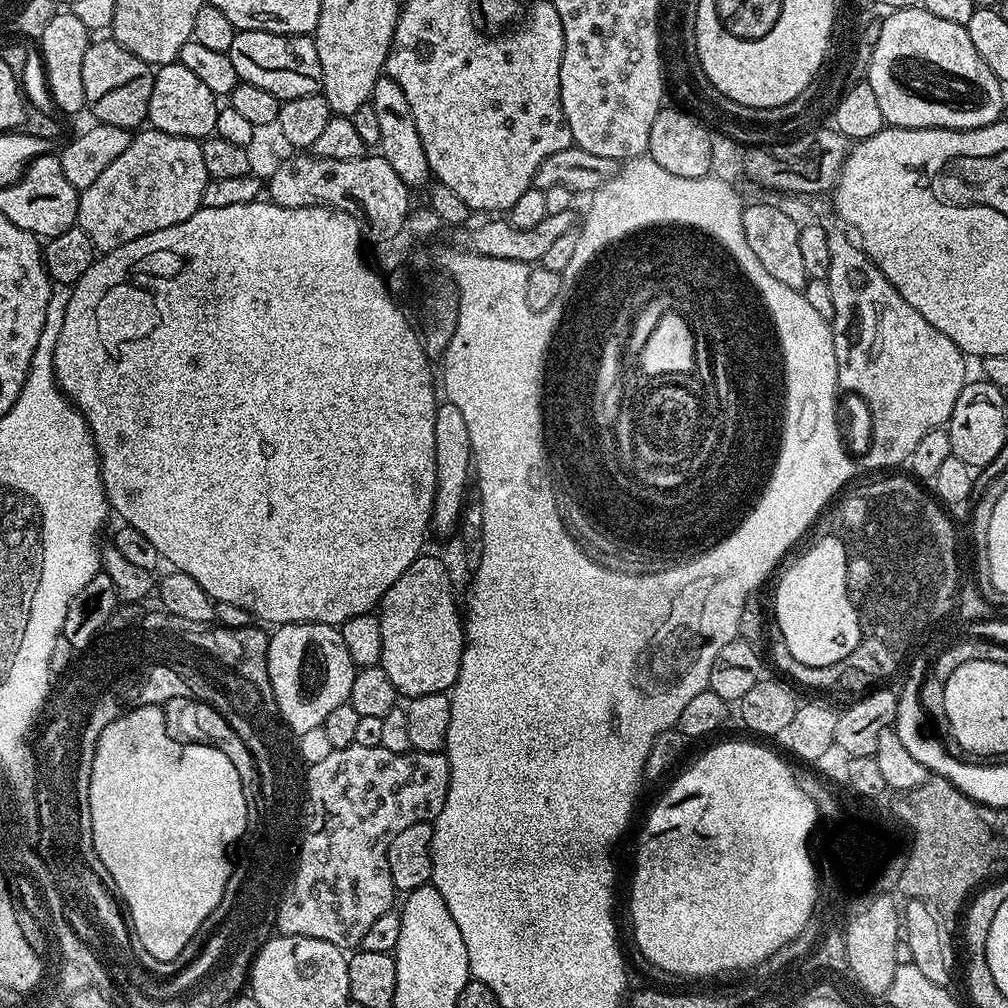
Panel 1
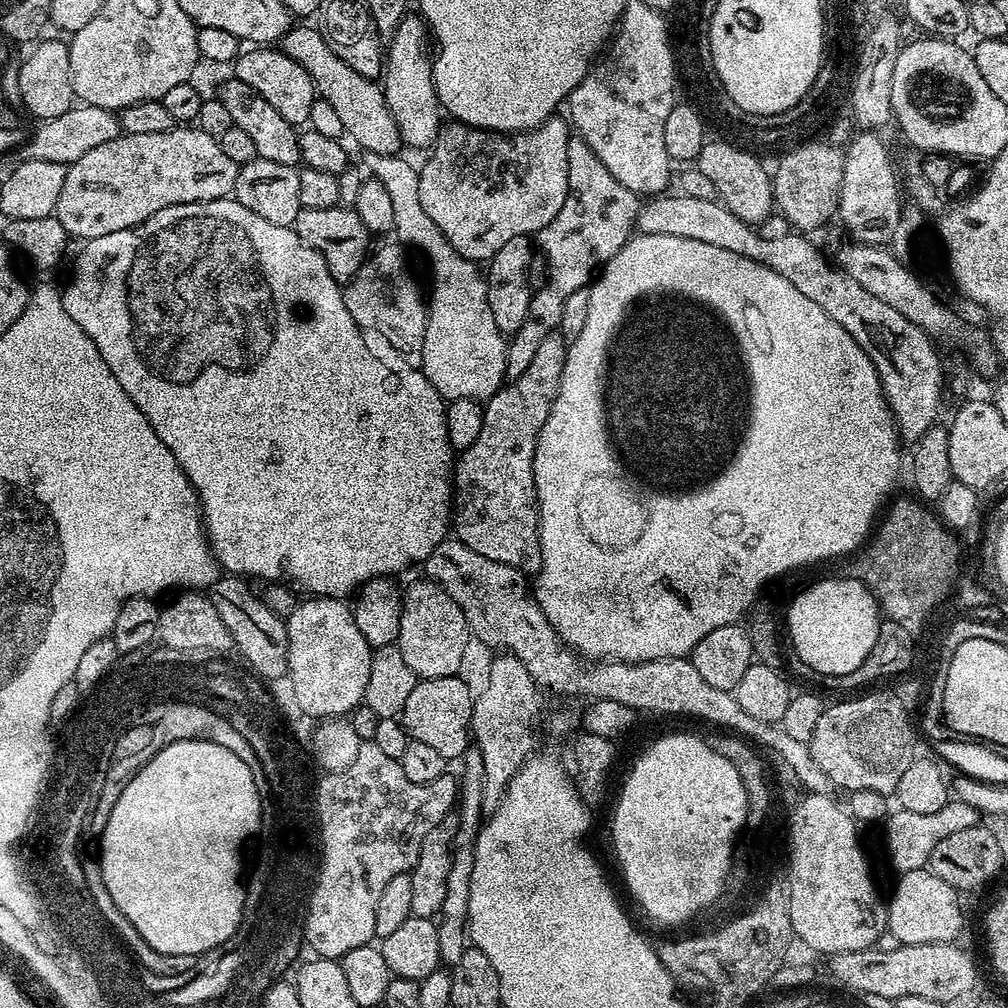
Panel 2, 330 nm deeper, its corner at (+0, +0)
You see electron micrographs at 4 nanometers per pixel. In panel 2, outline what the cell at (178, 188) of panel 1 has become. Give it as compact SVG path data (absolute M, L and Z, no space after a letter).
M173 126L162 134L121 134L115 136L110 142L102 142L102 146L96 147L95 150L82 154L82 158L78 158L78 162L67 165L67 169L66 182L62 182L62 194L58 194L58 206L54 214L58 218L58 222L62 222L62 226L66 226L69 237L76 239L77 236L77 241L80 242L102 238L102 234L114 234L114 230L136 228L142 222L146 222L146 218L158 214L158 210L166 210L166 206L201 204L202 202L231 197L236 187L236 179L240 173L238 165L230 162L230 158L226 158L226 153L222 151L219 139L206 134L198 126Z

